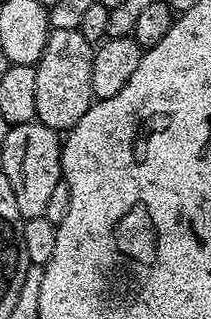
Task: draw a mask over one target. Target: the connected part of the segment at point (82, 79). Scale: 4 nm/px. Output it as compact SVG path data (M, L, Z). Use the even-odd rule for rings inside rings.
M51 29L36 71L36 119L50 129L69 131L89 111L96 98L92 91L95 46L79 29Z

